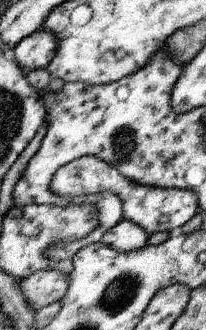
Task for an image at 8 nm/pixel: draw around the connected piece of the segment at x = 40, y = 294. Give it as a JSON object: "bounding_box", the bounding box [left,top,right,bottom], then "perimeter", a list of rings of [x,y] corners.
{"bounding_box":[19,269,71,310],"perimeter":[[[44,269],[19,280],[19,283],[31,307],[40,310],[52,302],[62,300],[71,286],[71,275],[58,269]]]}

